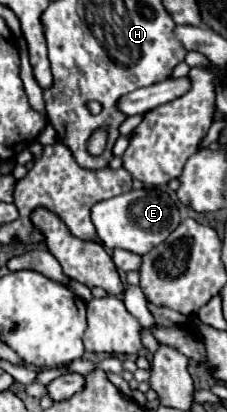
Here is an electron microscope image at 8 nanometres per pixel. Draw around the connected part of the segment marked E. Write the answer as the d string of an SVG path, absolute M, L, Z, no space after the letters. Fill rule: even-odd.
M133 189L113 199L101 201L91 209L91 219L105 247L127 249L137 255L145 255L155 245L163 243L181 223L175 201L161 189Z

